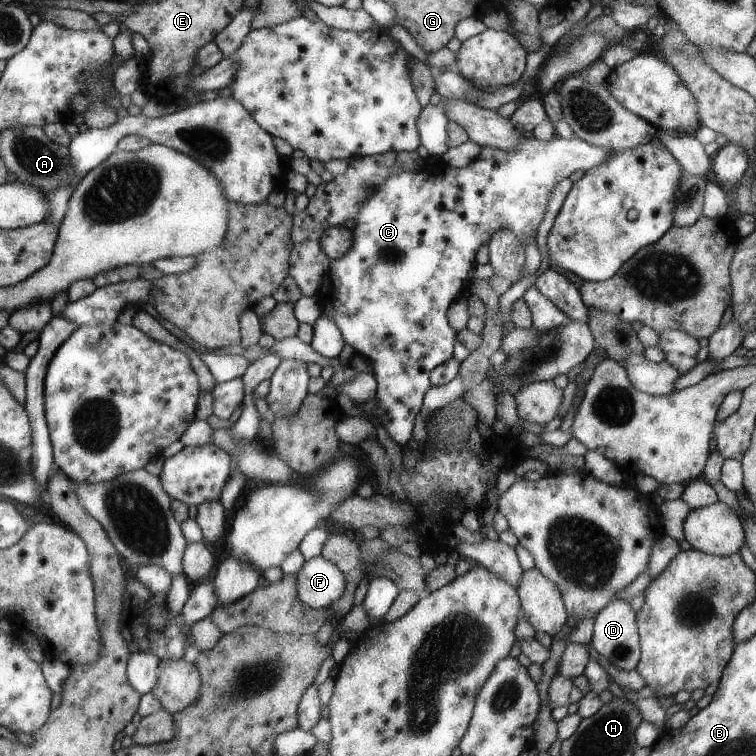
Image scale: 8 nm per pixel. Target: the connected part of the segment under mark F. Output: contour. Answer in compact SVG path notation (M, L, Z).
M320 554L306 560L295 576L296 595L312 609L327 609L346 589L344 574Z

